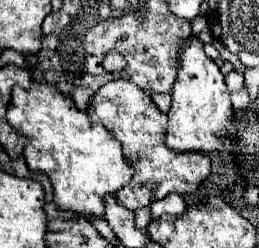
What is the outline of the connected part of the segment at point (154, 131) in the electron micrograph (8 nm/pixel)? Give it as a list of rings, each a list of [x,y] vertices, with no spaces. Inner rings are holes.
[[[118,79],[102,85],[90,99],[86,115],[92,123],[100,123],[108,133],[122,143],[124,157],[130,161],[134,175],[126,187],[116,193],[116,199],[130,211],[150,205],[156,199],[164,199],[168,193],[192,193],[210,175],[210,157],[204,153],[174,153],[164,143],[166,121],[164,113],[154,101],[142,93],[134,83]]]

